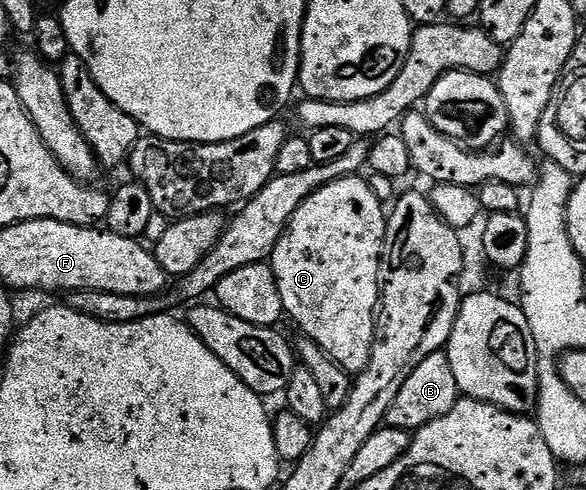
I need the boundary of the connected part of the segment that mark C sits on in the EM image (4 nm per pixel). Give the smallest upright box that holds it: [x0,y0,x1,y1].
[269,175,386,374]

